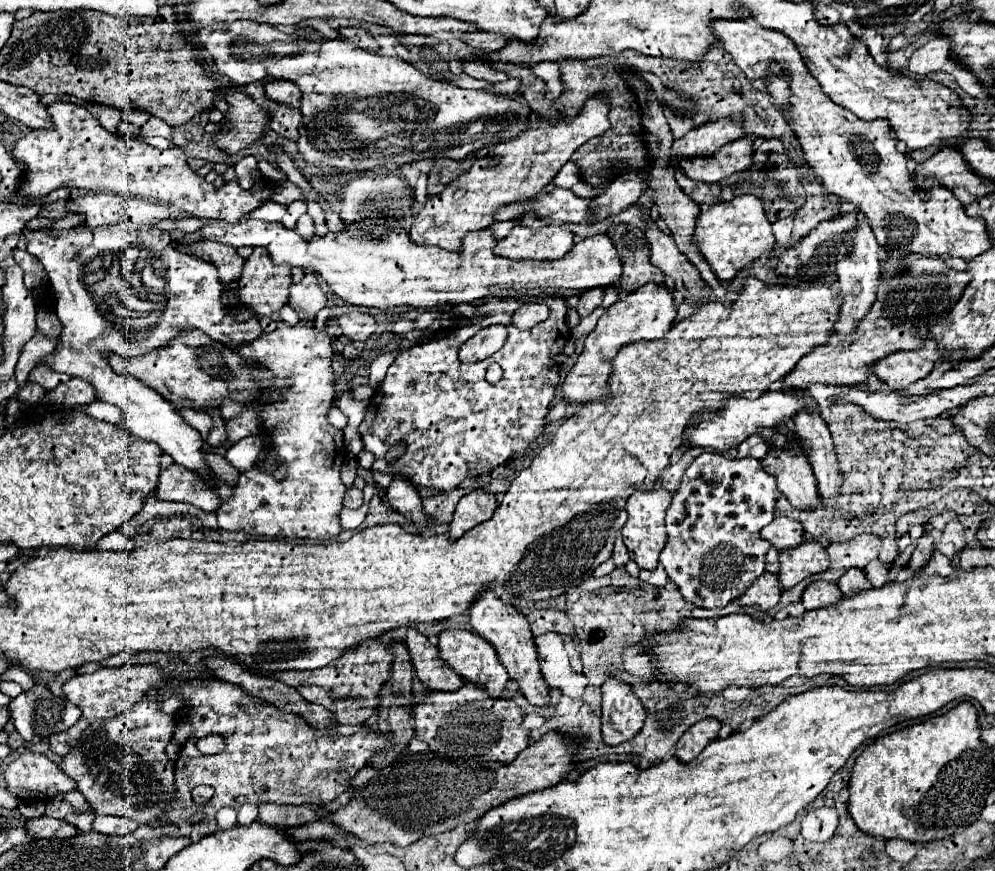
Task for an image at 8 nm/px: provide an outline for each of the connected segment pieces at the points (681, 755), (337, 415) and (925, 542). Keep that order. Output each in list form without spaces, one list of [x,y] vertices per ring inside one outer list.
[[[705,718],[705,720],[699,720],[695,726],[691,726],[677,742],[677,752],[675,752],[677,760],[685,764],[685,762],[691,762],[693,758],[697,758],[709,742],[717,740],[719,728],[721,728],[721,724],[715,718]]]
[[[332,407],[327,415],[328,422],[335,428],[343,430],[346,426],[347,418],[338,407]]]
[[[925,524],[925,532],[923,532],[923,536],[919,538],[917,548],[915,548],[915,552],[913,552],[913,556],[911,556],[911,562],[909,562],[909,570],[911,570],[911,572],[919,572],[919,570],[927,564],[927,560],[931,558],[931,552],[933,552],[931,530],[933,530],[933,526],[931,526],[931,524]]]

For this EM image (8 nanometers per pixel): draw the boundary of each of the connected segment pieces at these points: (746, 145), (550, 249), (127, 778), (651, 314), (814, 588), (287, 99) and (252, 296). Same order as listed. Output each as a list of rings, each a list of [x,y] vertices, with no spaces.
[[[753,136],[739,138],[715,150],[711,156],[695,156],[695,158],[679,158],[679,168],[691,180],[701,182],[721,182],[729,178],[733,172],[747,170],[753,164]]]
[[[515,226],[509,236],[497,240],[495,256],[511,260],[555,260],[561,252],[571,250],[573,240],[561,236],[573,236],[565,226],[545,226],[539,230],[529,230],[527,226]]]
[[[147,694],[129,712],[93,722],[79,738],[79,744],[63,758],[65,774],[77,782],[77,790],[95,814],[123,816],[139,824],[151,824],[171,804],[175,778],[165,746],[173,738],[175,722],[159,706],[161,700],[157,700],[157,694]]]
[[[649,282],[639,290],[627,294],[625,298],[617,300],[607,312],[599,318],[595,330],[585,338],[585,350],[577,358],[575,366],[567,374],[563,382],[563,396],[567,402],[593,402],[593,400],[607,400],[609,398],[609,376],[613,372],[613,358],[617,356],[619,348],[639,342],[639,340],[657,340],[669,332],[673,320],[677,316],[677,306],[673,300],[673,292],[667,286]]]
[[[813,582],[805,588],[803,592],[803,606],[805,610],[815,610],[815,608],[825,608],[825,606],[833,606],[843,598],[843,594],[839,592],[839,588],[831,582]]]
[[[271,80],[265,84],[265,96],[273,102],[279,104],[289,104],[293,106],[295,102],[301,100],[301,92],[297,84],[291,84],[289,80]]]
[[[255,248],[239,278],[239,300],[259,316],[271,316],[289,302],[291,268],[273,264],[265,248]]]

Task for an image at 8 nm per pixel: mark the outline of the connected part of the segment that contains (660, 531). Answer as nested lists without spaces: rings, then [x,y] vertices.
[[[653,488],[653,490],[635,490],[627,500],[625,508],[629,512],[629,520],[625,522],[621,534],[623,534],[623,544],[627,546],[631,560],[635,560],[639,568],[655,570],[659,564],[659,554],[667,542],[665,512],[671,504],[671,498],[673,498],[671,492],[663,488]]]

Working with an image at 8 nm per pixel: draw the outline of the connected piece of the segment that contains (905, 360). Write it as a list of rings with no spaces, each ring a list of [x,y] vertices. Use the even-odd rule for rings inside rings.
[[[931,338],[925,342],[923,348],[915,350],[915,352],[895,352],[893,356],[879,360],[873,366],[873,372],[889,388],[897,390],[897,388],[905,388],[905,386],[925,378],[933,370],[935,362],[939,362],[939,360],[941,360],[939,344]]]

